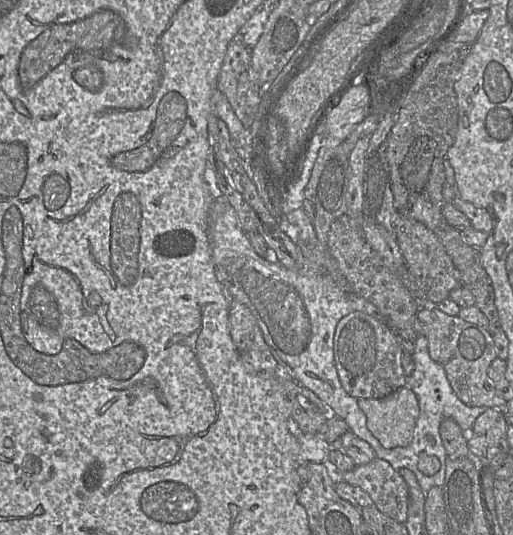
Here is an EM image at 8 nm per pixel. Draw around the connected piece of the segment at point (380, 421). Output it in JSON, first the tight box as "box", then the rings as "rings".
{"box":[358,386,419,449],"rings":[[[403,386],[381,399],[358,399],[358,406],[366,415],[367,428],[385,449],[411,444],[419,417],[418,399],[411,389]]]}

